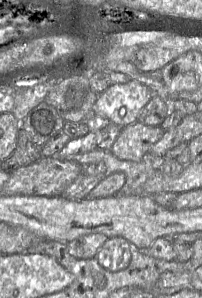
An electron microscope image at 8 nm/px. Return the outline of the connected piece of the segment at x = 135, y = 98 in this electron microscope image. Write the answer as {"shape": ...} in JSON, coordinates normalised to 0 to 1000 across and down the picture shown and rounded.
{"shape":[[[673,268],[550,282],[480,322],[465,383],[490,409],[619,426],[683,406],[688,383],[752,319],[728,289]]]}

